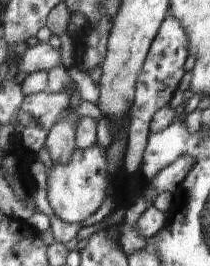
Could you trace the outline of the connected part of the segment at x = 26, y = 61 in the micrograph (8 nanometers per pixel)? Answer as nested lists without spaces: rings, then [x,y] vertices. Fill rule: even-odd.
[[[38,43],[36,46],[28,47],[22,51],[20,65],[16,70],[31,75],[41,70],[51,71],[57,65],[63,68],[62,47],[55,49],[49,43]]]

